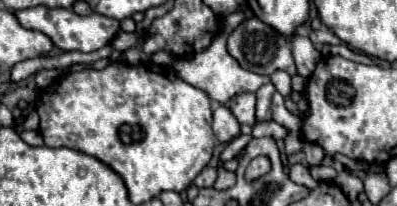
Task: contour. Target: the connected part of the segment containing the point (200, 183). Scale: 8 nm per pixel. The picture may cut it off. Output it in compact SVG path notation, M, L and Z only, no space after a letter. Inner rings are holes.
M205 167L205 169L195 177L193 185L197 185L199 189L201 189L201 187L213 187L215 179L217 179L217 169L215 169L215 167Z

